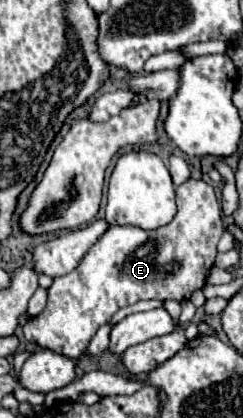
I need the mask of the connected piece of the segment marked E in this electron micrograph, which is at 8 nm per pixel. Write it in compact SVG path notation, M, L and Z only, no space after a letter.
M195 178L185 180L175 188L175 200L177 200L177 214L171 220L171 224L165 224L163 228L145 232L143 228L135 228L131 224L111 226L71 274L53 280L45 310L39 316L29 318L27 324L23 326L25 338L41 348L49 348L63 356L77 358L87 350L87 344L91 342L97 328L109 322L119 308L151 298L157 298L161 302L165 300L185 302L195 290L203 288L207 270L213 266L217 256L217 242L225 232L225 226L221 222L221 206L215 198L213 186Z

